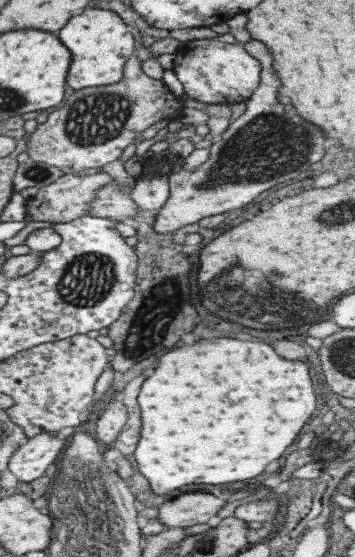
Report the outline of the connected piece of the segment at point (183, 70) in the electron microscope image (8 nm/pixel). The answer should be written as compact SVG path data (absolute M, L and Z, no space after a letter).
M190 40L182 42L173 52L171 70L176 75L183 92L189 98L206 104L235 103L245 101L257 87L259 69L241 44L224 44L218 40Z

